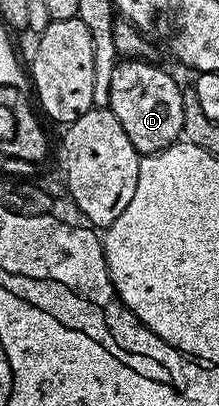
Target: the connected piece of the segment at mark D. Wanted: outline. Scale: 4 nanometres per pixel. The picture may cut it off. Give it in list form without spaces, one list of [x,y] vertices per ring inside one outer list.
[[[121,58],[114,65],[110,80],[107,110],[118,117],[118,125],[126,129],[130,145],[142,157],[171,147],[182,136],[182,97],[184,91],[168,71],[148,59]]]

